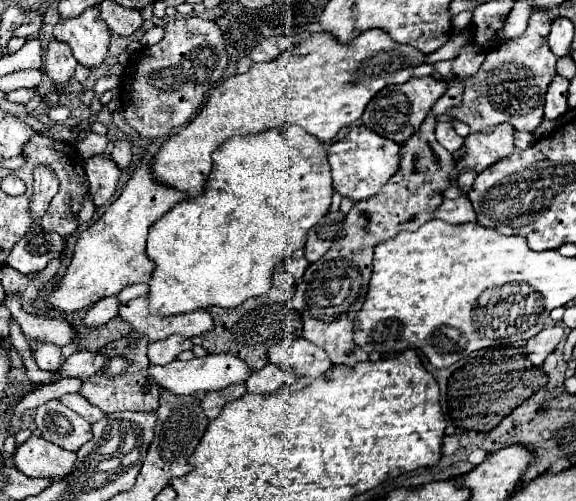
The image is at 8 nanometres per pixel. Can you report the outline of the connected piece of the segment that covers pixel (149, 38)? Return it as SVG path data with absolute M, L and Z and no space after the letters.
M156 27L153 28L151 30L149 30L148 32L146 32L141 39L139 40L139 42L144 46L152 46L156 43L158 43L165 34L165 30L164 28L161 27Z

